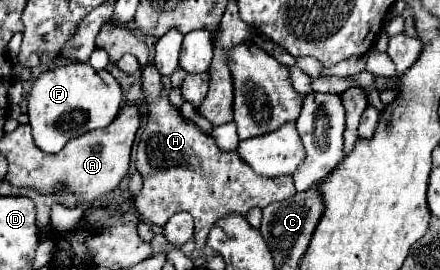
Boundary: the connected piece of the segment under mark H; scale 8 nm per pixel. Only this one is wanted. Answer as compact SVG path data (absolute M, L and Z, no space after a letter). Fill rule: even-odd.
M148 65L142 79L144 93L148 95L148 125L138 143L136 167L144 179L144 187L136 195L134 205L146 223L164 227L172 215L186 211L194 219L196 247L202 249L214 221L228 217L230 213L248 215L252 207L264 209L274 201L285 201L295 195L291 175L256 175L236 151L220 151L210 135L186 121L180 111L168 103L168 97L162 95L162 77L156 67Z

